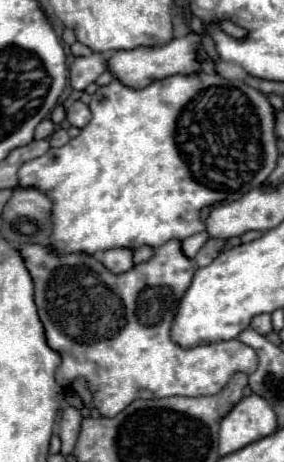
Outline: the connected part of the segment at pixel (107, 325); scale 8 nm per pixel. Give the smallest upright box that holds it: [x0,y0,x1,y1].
[18,241,258,417]

